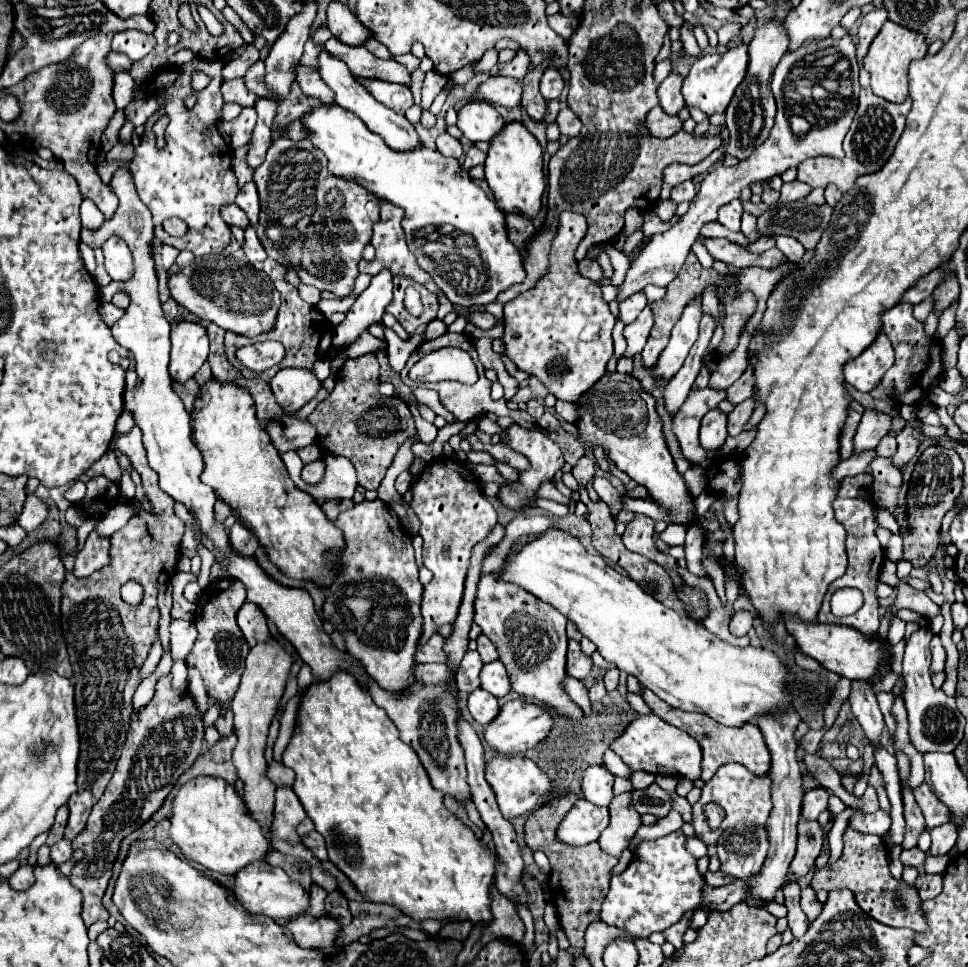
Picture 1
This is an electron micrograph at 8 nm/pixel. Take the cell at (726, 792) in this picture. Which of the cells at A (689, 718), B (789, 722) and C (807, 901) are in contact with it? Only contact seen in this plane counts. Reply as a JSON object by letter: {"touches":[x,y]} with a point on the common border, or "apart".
{"A":{"touches":[740,765]},"B":{"touches":[770,797]},"C":"apart"}

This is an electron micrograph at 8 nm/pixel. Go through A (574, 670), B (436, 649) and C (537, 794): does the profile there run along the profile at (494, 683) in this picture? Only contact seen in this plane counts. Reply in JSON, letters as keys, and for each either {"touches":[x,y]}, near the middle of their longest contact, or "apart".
{"A":"apart","B":"apart","C":"apart"}

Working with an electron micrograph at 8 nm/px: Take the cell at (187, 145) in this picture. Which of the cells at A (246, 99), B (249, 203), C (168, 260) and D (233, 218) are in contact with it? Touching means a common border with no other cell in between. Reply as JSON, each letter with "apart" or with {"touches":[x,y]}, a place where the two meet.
{"A":{"touches":[221,93]},"B":{"touches":[236,194]},"C":{"touches":[171,245]},"D":{"touches":[220,214]}}

